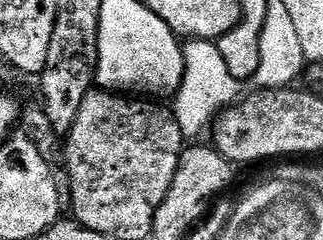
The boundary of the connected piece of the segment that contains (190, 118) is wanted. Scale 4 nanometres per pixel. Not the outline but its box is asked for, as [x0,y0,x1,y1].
[171,39,243,139]

